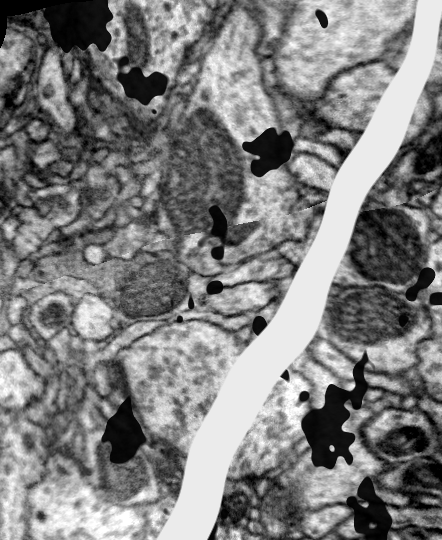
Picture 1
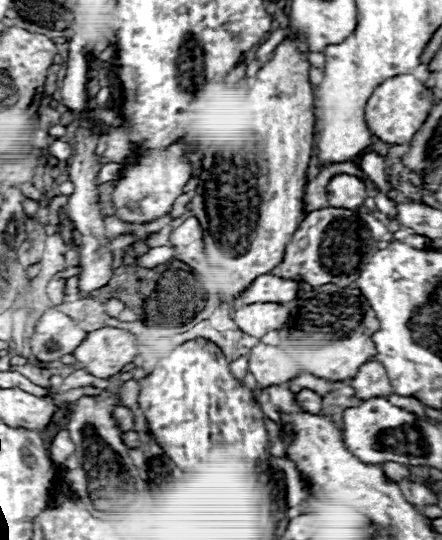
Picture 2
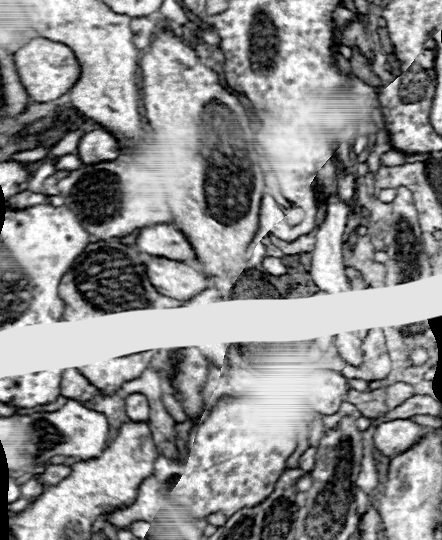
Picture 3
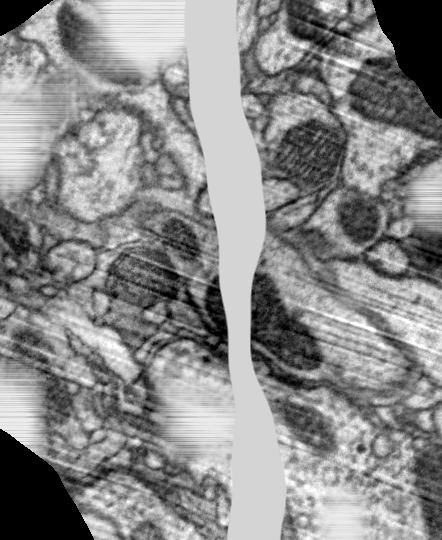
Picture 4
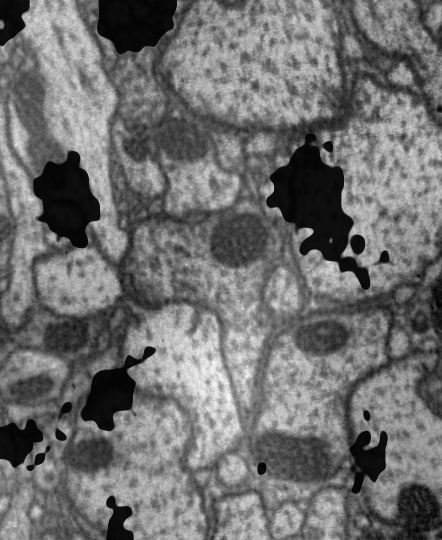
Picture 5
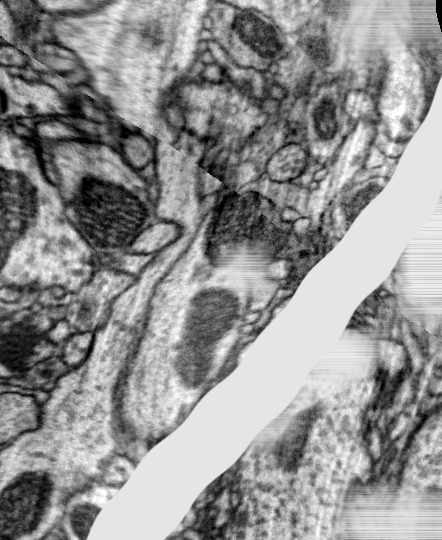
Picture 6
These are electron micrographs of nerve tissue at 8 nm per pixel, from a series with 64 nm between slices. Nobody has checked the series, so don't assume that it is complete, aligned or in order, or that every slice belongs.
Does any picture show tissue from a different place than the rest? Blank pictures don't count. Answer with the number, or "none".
5

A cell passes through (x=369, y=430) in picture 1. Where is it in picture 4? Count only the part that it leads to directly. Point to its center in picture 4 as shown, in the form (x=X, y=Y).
(x=312, y=4)

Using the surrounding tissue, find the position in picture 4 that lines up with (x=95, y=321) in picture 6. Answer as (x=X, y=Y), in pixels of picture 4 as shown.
(x=358, y=239)

